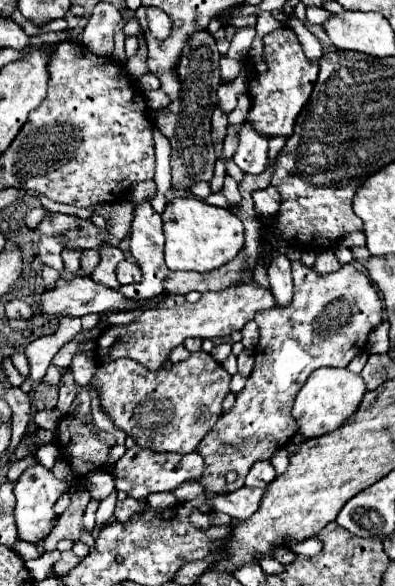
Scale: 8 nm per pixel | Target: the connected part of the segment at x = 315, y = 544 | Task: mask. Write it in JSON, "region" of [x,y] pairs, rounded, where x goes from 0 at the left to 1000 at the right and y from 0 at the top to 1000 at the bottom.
{"region":[[[797,916],[772,920],[772,923],[762,923],[762,927],[757,927],[757,923],[752,923],[752,927],[732,923],[727,933],[732,933],[742,944],[752,944],[752,947],[777,947],[777,951],[787,951],[787,947],[797,947],[797,944],[808,944],[808,940],[818,937],[813,923],[797,920]]]}

